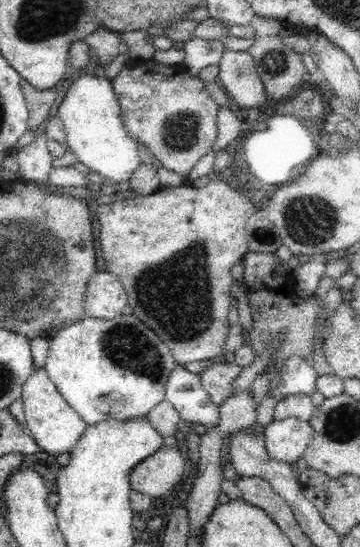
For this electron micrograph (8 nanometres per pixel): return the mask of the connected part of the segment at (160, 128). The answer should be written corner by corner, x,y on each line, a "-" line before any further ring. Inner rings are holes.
153,57
147,60
138,58
136,65
138,66
132,69
124,68
116,77
110,78
116,103
120,106
122,124
136,144
141,143
152,153
158,167
166,167
188,179
193,167
214,149
213,145
217,140
218,104
202,88
199,76
188,74
184,65
159,64

